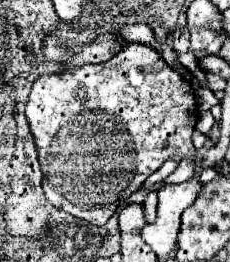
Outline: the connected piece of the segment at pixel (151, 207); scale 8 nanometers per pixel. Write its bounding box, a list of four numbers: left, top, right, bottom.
[143,189,157,223]

